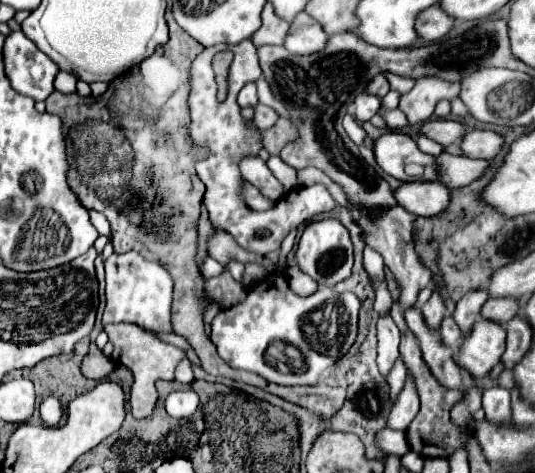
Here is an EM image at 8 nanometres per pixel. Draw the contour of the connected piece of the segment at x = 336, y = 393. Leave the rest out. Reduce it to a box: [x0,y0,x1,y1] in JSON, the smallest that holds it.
[67,17,345,419]

